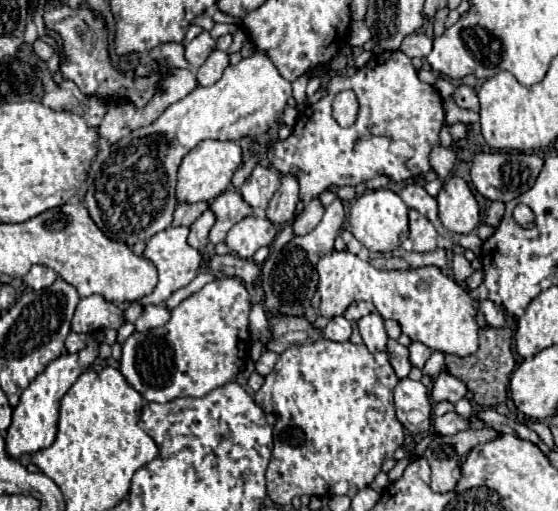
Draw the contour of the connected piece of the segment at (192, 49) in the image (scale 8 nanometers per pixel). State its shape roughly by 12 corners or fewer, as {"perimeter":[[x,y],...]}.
{"perimeter":[[202,31],[186,45],[186,61],[198,69],[216,41]]}

